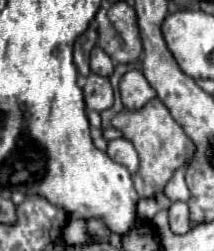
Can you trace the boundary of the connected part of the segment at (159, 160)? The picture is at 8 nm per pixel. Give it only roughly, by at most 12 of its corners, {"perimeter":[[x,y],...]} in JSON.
{"perimeter":[[155,97],[113,127],[139,153],[139,197],[163,191],[195,153]]}

